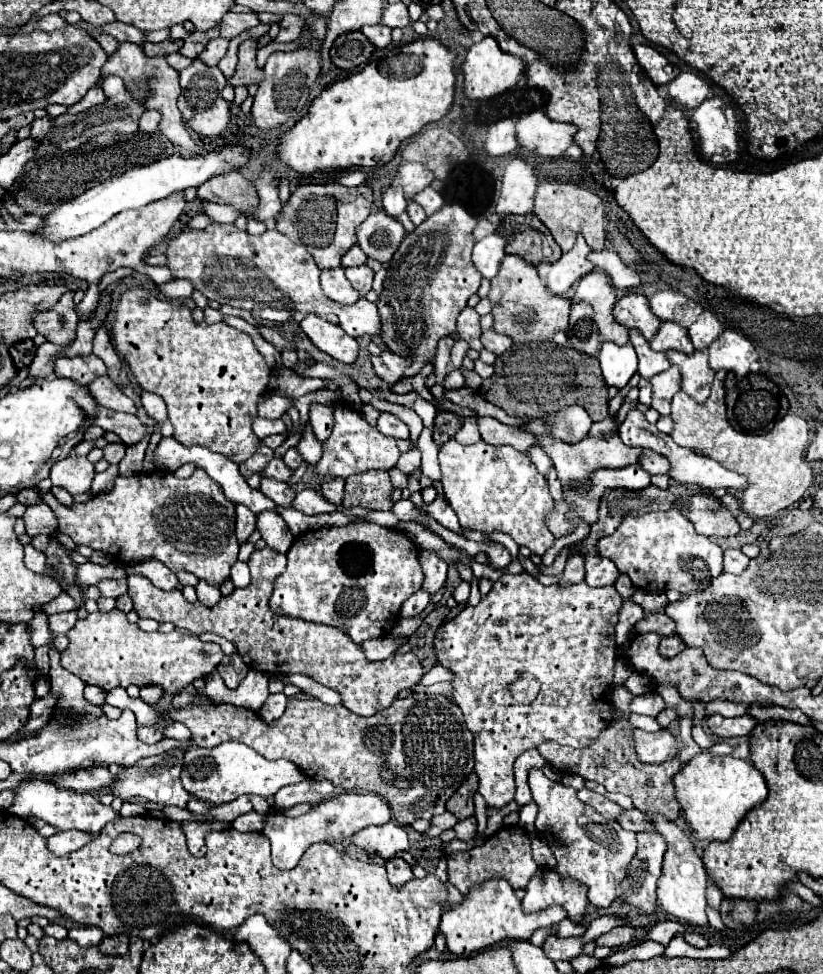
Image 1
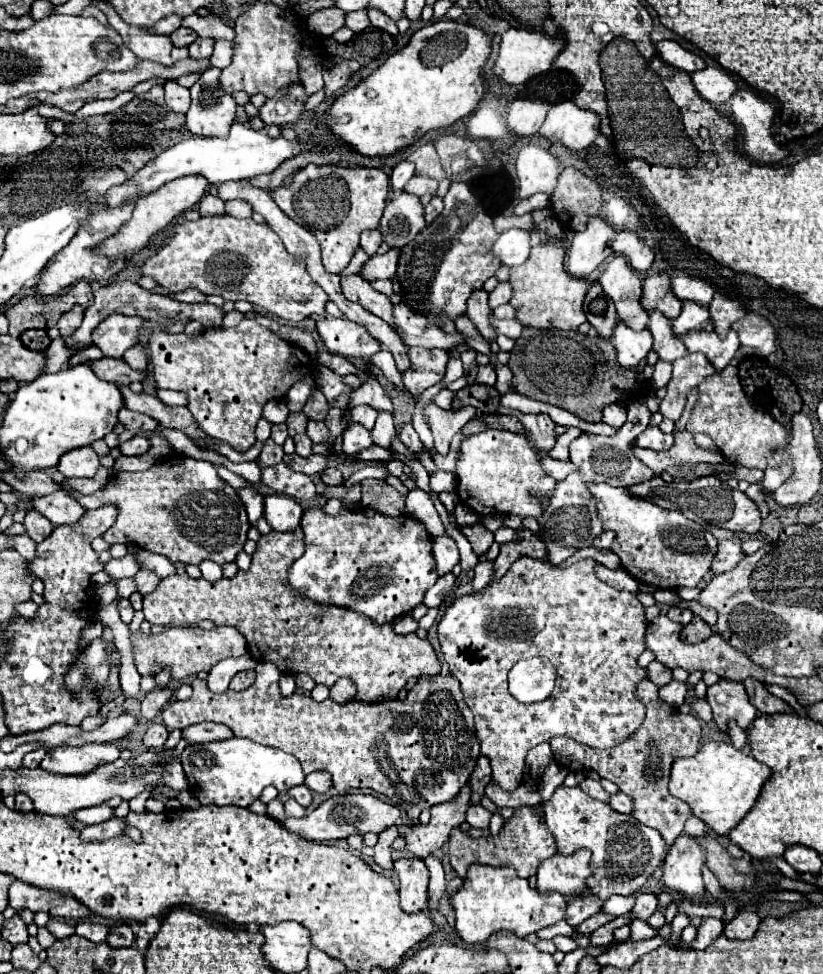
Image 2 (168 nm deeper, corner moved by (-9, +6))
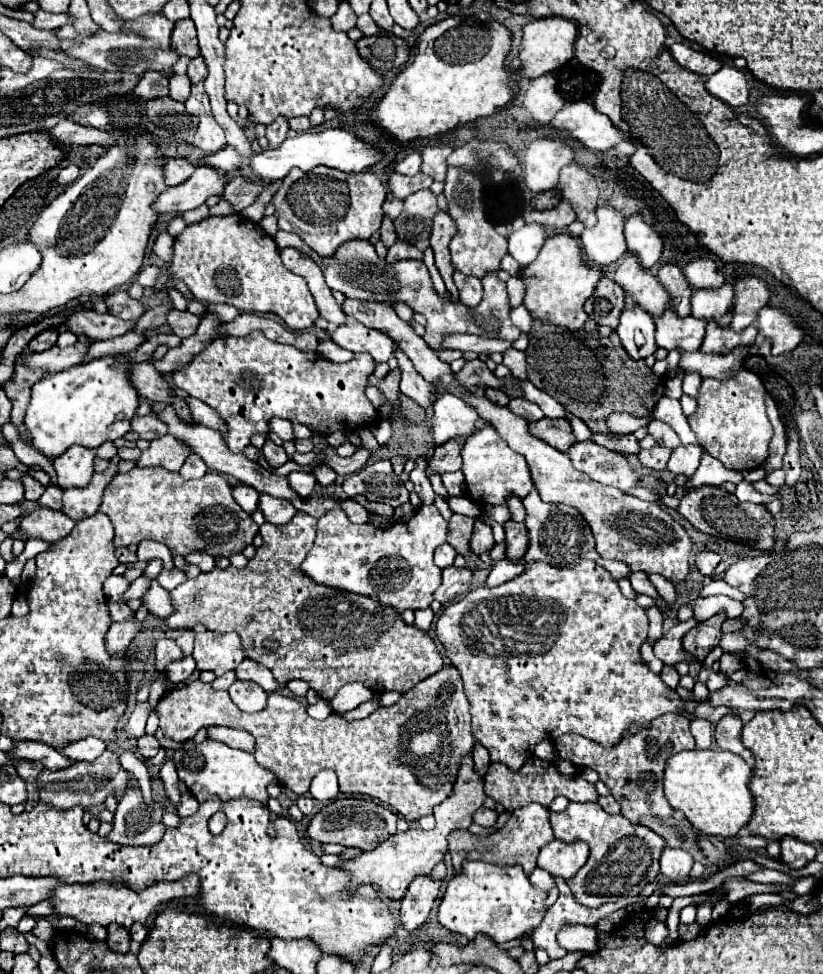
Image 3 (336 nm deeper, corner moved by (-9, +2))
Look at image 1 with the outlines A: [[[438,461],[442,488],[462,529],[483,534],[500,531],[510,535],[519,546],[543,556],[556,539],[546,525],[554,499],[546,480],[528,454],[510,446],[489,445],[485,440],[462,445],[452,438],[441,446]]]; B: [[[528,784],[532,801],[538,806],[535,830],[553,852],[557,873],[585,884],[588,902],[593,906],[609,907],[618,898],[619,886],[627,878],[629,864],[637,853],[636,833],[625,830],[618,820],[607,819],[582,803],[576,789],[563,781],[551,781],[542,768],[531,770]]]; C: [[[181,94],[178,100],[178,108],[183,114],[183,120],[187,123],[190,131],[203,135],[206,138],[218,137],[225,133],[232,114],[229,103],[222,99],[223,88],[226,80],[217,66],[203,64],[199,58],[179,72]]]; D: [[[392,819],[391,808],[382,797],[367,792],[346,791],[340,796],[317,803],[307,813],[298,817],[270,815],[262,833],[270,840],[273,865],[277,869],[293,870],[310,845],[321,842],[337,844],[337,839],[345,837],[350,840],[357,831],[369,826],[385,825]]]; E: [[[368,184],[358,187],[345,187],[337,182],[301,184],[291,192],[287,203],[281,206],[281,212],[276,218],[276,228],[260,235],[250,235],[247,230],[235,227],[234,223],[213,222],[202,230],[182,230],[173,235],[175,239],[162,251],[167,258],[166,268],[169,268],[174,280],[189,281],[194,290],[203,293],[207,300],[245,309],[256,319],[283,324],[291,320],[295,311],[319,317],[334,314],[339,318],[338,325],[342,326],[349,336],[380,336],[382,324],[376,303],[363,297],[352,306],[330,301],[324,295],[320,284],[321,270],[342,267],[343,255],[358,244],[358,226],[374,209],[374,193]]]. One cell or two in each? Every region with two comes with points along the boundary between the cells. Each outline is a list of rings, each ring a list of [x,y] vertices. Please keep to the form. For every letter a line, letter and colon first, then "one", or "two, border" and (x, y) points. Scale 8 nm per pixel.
A: one
B: one
C: one
D: one
E: two, border (276, 227), (295, 242), (302, 244), (320, 270)

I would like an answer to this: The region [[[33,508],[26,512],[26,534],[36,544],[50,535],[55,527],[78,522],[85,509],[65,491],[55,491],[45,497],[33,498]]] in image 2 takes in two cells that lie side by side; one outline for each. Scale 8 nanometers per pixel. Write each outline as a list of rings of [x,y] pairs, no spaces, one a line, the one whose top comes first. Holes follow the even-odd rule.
[[[55,491],[31,500],[35,511],[44,515],[53,527],[75,524],[85,512],[82,505],[65,491]]]
[[[34,508],[26,512],[25,518],[23,524],[26,529],[26,534],[31,537],[36,544],[46,539],[55,528],[44,515],[35,511]]]

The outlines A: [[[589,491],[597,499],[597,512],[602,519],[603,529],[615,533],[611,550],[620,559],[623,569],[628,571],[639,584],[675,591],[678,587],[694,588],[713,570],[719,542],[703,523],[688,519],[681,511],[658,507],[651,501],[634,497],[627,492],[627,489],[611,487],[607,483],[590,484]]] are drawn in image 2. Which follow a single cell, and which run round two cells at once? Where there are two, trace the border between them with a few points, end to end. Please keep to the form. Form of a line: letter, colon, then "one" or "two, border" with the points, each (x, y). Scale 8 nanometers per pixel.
A: one

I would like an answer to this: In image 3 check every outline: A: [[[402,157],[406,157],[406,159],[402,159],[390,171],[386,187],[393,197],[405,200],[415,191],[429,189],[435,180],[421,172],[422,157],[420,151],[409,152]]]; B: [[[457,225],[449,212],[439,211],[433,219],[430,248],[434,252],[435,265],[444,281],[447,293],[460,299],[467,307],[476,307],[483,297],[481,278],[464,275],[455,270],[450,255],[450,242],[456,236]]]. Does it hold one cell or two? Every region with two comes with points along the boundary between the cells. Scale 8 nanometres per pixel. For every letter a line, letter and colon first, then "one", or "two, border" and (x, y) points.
A: two, border (392, 170), (405, 175), (420, 172)
B: two, border (454, 269), (451, 273), (451, 279), (459, 297)

